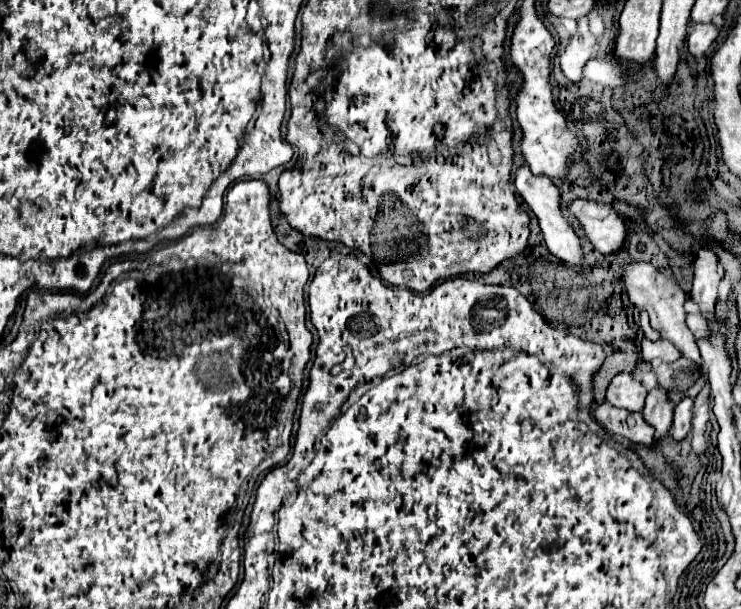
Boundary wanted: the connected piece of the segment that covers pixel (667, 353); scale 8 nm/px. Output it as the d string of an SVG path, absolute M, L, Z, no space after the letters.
M644 338L642 344L642 358L646 362L652 362L652 364L658 364L658 362L674 362L680 358L680 350L676 350L676 346L672 346L672 342L660 338L656 342Z

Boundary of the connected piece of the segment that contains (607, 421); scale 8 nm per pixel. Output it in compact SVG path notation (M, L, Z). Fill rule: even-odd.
M604 402L594 410L596 420L612 434L624 436L636 444L654 446L654 428L644 422L642 414L632 414L622 408L614 408L612 404Z

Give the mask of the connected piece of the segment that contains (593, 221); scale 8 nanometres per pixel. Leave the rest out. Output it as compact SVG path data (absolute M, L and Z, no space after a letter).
M574 200L568 210L580 220L586 236L600 254L618 254L628 238L626 218L610 204L592 200Z

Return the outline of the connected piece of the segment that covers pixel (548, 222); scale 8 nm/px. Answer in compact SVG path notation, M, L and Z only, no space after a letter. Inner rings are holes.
M522 166L520 170L516 170L516 180L514 180L514 184L516 184L518 194L526 200L526 204L530 206L530 210L536 214L550 254L556 256L558 260L570 264L570 266L582 266L582 262L584 262L582 242L580 242L578 234L574 232L572 224L568 222L568 218L566 218L564 212L562 212L562 196L560 196L560 190L558 190L548 178L544 178L544 176L534 176L534 174L528 170L528 166Z

